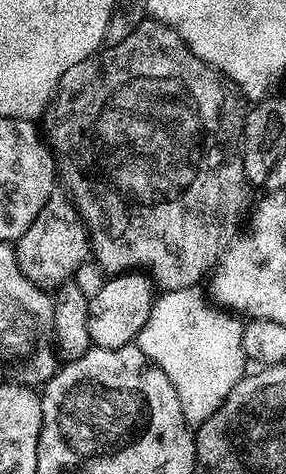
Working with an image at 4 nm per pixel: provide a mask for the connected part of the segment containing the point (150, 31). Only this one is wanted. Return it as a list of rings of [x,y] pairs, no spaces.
[[[150,18],[143,20],[141,26],[137,26],[137,30],[129,34],[129,38],[125,38],[125,42],[112,48],[104,47],[85,58],[85,62],[77,62],[77,66],[69,66],[69,70],[61,74],[55,95],[41,117],[41,128],[51,154],[57,161],[58,179],[69,193],[75,207],[79,209],[79,215],[87,226],[91,241],[90,255],[104,273],[122,274],[138,270],[149,277],[151,284],[160,293],[165,293],[196,287],[200,283],[199,279],[203,275],[204,279],[218,265],[227,247],[240,231],[239,219],[242,218],[243,211],[244,216],[248,211],[249,181],[243,165],[243,104],[245,105],[245,100],[239,89],[222,72],[218,72],[212,64],[206,64],[201,58],[197,58],[197,54],[189,50],[187,43],[175,33],[174,28]]]

